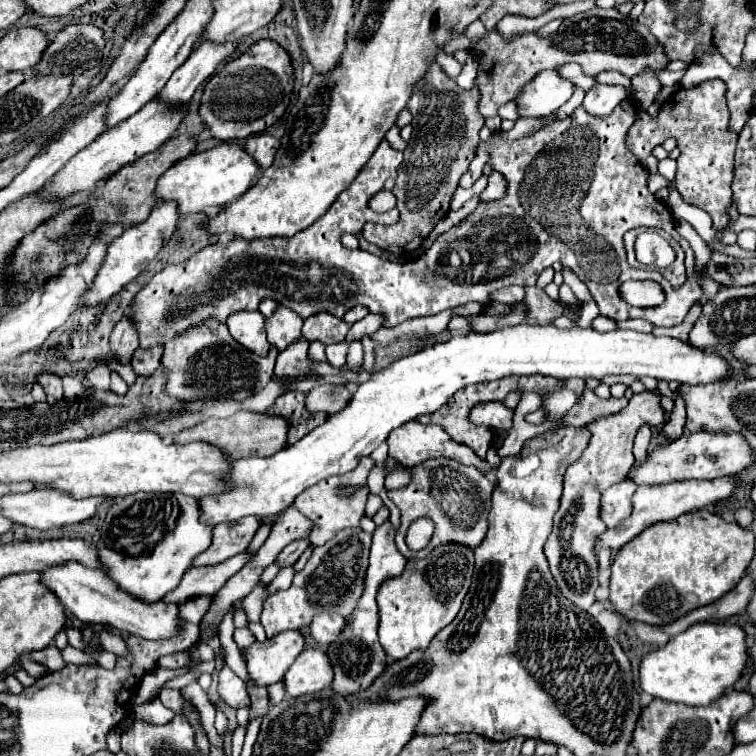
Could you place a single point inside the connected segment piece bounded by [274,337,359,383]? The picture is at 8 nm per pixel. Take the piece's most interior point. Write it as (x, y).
(294, 360)

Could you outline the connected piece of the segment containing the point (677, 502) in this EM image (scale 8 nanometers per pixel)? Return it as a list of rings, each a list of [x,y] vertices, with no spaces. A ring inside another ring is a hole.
[[[736,475],[712,479],[712,481],[674,481],[674,483],[662,483],[662,485],[640,485],[632,497],[632,503],[634,503],[632,515],[626,521],[622,521],[618,527],[604,531],[598,537],[596,549],[598,547],[610,547],[610,549],[618,551],[620,547],[624,547],[630,539],[634,539],[638,533],[642,533],[650,525],[660,523],[660,521],[672,521],[672,519],[676,519],[688,511],[704,509],[704,507],[714,505],[722,499],[728,499],[738,487],[740,487],[740,479]]]

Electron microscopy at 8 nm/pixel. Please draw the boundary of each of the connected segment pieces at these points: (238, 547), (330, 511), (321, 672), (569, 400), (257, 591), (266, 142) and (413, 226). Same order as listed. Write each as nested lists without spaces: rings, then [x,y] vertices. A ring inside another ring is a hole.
[[[254,515],[240,519],[238,523],[216,525],[214,543],[204,553],[200,553],[192,565],[216,565],[246,551],[258,527],[260,527],[260,519],[254,519]]]
[[[370,457],[360,459],[360,463],[358,463],[358,467],[354,471],[344,473],[344,475],[336,475],[336,477],[330,477],[330,479],[322,479],[314,487],[308,487],[306,491],[302,491],[302,495],[298,495],[298,499],[294,501],[294,507],[304,517],[314,521],[314,525],[316,525],[312,535],[310,535],[310,543],[312,545],[322,545],[322,543],[330,541],[342,529],[358,527],[358,523],[362,519],[362,507],[366,503],[366,491],[358,491],[358,495],[354,495],[354,499],[338,499],[336,489],[340,485],[346,485],[346,483],[366,483],[366,477],[368,477],[372,467],[374,467],[374,461]]]
[[[316,647],[316,649],[306,649],[302,651],[302,655],[298,655],[298,659],[286,671],[284,685],[290,697],[300,697],[330,687],[332,679],[334,679],[334,669],[330,657],[326,649]]]
[[[562,389],[562,391],[556,391],[556,393],[550,393],[546,399],[544,399],[544,407],[548,411],[548,419],[554,421],[554,419],[560,419],[574,403],[576,403],[578,395],[570,389]]]
[[[254,587],[254,591],[242,601],[248,623],[258,623],[260,621],[260,611],[262,611],[262,597],[264,597],[266,587]]]
[[[270,133],[252,135],[246,141],[246,151],[250,151],[250,155],[254,155],[254,159],[258,159],[258,165],[262,169],[268,169],[274,163],[278,147],[280,147],[280,139]]]
[[[430,63],[424,77],[420,77],[408,99],[412,113],[412,137],[404,149],[404,161],[398,167],[398,177],[392,193],[398,199],[400,219],[394,225],[366,223],[364,237],[388,253],[416,251],[434,225],[442,219],[442,211],[448,211],[452,195],[460,183],[460,177],[468,171],[480,143],[480,129],[484,117],[478,113],[478,89],[462,89],[452,81],[438,63]]]

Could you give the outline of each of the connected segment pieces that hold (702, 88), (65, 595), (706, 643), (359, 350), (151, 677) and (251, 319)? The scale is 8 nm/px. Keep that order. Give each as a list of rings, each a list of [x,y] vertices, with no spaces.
[[[710,79],[710,81],[704,81],[704,85],[696,85],[690,89],[678,89],[674,95],[670,95],[670,99],[666,99],[662,103],[662,109],[656,119],[650,119],[644,111],[638,111],[634,125],[630,127],[630,131],[626,135],[626,147],[638,159],[646,159],[648,153],[656,145],[662,145],[668,137],[674,137],[678,141],[678,147],[682,153],[678,157],[676,189],[686,203],[696,205],[696,207],[704,209],[710,217],[714,217],[712,219],[714,229],[722,229],[728,223],[726,205],[732,201],[730,183],[734,179],[734,151],[736,151],[736,141],[738,141],[738,133],[730,131],[729,127],[730,111],[726,102],[726,89],[726,84],[720,79]]]
[[[66,563],[66,567],[50,569],[42,573],[42,583],[54,591],[54,595],[60,599],[60,603],[74,613],[82,623],[102,623],[112,629],[142,637],[142,639],[168,639],[178,633],[178,607],[156,601],[156,603],[144,603],[142,599],[132,597],[130,593],[122,591],[114,579],[104,575],[102,569],[88,569],[80,563]]]
[[[696,623],[694,627],[686,629],[684,633],[676,635],[668,645],[648,653],[640,665],[640,687],[642,691],[650,693],[652,697],[664,701],[676,701],[686,705],[710,705],[718,697],[726,693],[744,673],[748,667],[748,641],[742,627],[732,623]]]
[[[353,341],[350,343],[347,359],[346,359],[346,365],[349,368],[357,368],[359,366],[362,366],[364,363],[364,351],[362,347],[361,341]]]
[[[189,667],[179,668],[175,670],[158,668],[146,674],[138,688],[133,694],[133,702],[147,703],[158,697],[164,684],[178,676],[185,675],[190,670]]]
[[[238,311],[226,321],[230,335],[248,351],[256,355],[266,355],[270,343],[266,341],[264,315],[260,311]]]

